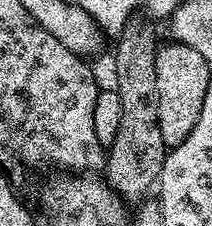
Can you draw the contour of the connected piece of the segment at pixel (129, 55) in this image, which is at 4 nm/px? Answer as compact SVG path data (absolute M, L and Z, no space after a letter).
M145 17L130 19L119 33L121 44L113 55L113 71L117 74L115 89L123 104L123 117L119 133L115 133L115 141L107 149L103 179L130 205L140 203L156 188L167 154L163 133L159 133L159 97L155 93L155 57L159 39L153 36L152 26L154 24Z

